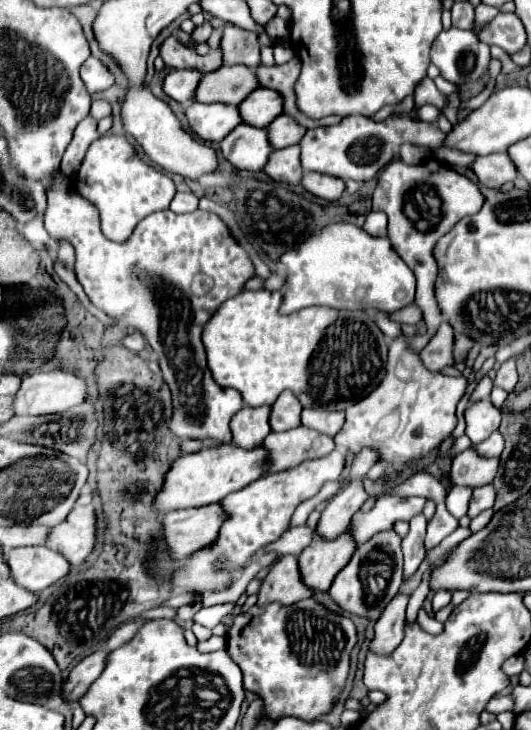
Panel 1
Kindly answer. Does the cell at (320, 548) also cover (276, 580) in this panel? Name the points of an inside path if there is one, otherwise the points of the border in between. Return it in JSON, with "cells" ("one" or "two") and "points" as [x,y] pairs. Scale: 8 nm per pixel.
{"cells":"two","points":[[298,556],[299,567],[301,570],[303,581],[305,582],[305,585],[309,585],[309,587],[312,590],[314,590],[314,592]]}

